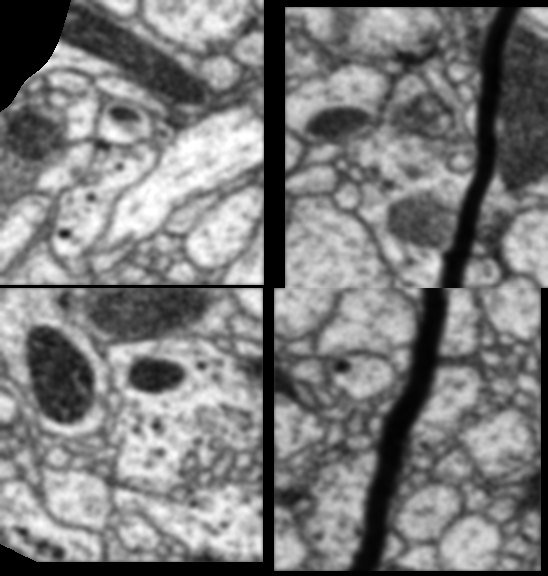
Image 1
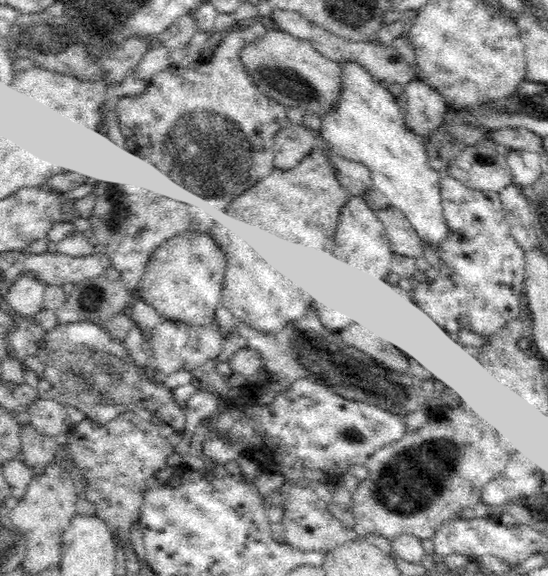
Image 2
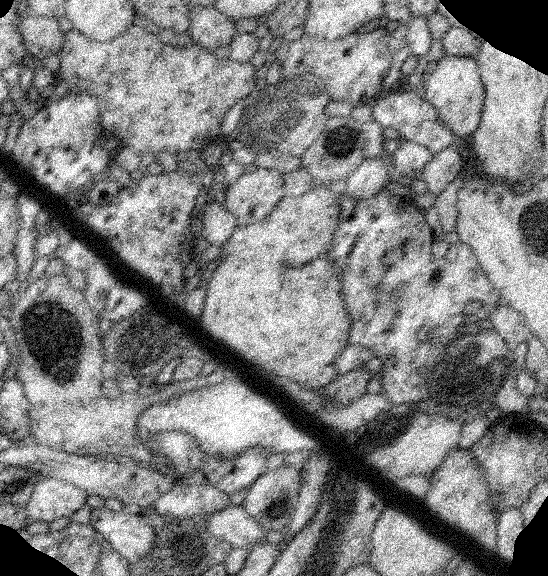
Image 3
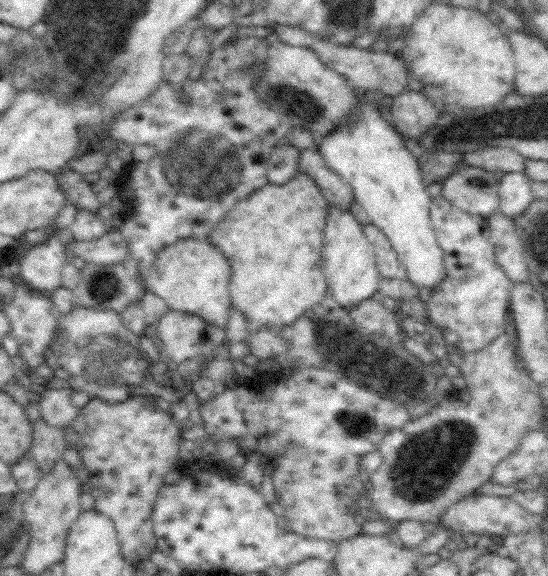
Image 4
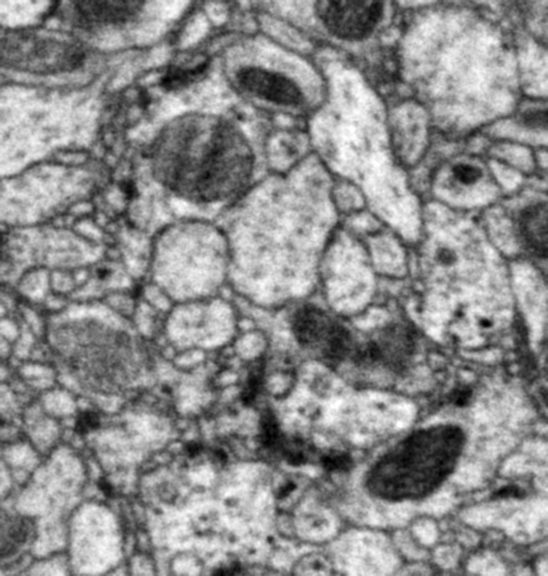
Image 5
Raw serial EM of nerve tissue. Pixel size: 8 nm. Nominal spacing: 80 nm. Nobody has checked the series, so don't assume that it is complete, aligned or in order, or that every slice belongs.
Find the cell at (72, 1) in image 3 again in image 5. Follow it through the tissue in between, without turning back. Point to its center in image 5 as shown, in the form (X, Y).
(96, 544)

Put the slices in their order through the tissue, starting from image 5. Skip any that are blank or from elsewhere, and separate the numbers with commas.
5, 2, 4, 1, 3

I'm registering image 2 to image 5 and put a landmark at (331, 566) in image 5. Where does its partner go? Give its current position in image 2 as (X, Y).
(325, 575)

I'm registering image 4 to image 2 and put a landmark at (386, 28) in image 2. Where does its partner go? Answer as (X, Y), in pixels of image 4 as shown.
(380, 37)

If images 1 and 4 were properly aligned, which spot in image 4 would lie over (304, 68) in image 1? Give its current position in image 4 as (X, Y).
(362, 73)

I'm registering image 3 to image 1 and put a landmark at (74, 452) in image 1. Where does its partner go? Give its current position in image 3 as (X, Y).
(21, 268)

